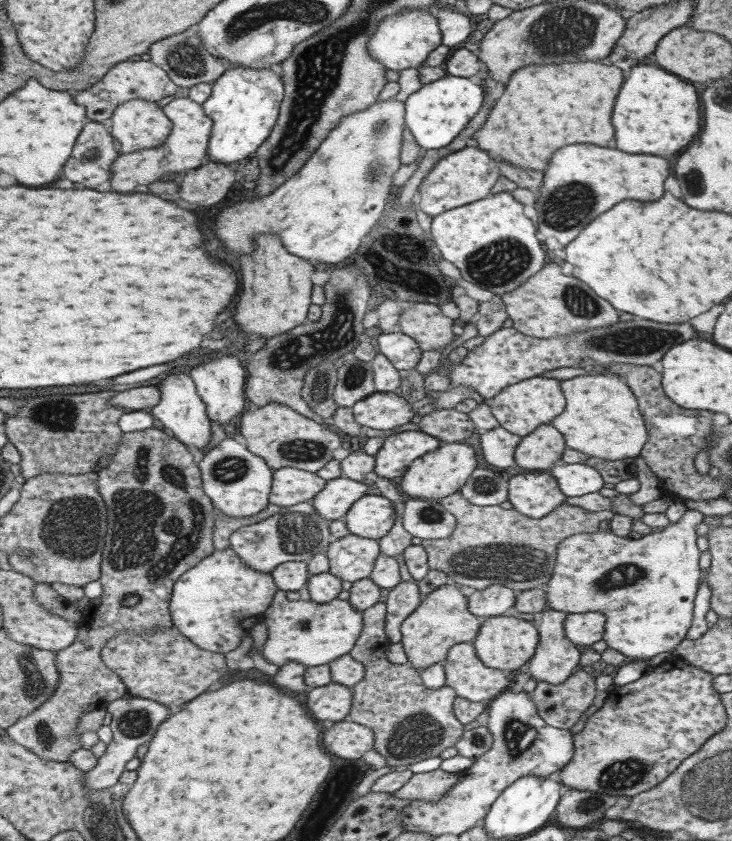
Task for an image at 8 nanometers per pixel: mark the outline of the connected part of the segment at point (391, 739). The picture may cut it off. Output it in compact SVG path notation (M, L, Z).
M377 602L361 613L361 631L348 656L363 666L364 673L362 681L350 688L353 704L349 707L349 713L347 713L345 720L367 726L369 730L372 730L374 734L372 748L385 759L387 767L404 768L404 766L429 758L439 757L443 750L454 747L464 730L463 725L455 718L452 711L456 695L451 688L444 685L436 690L427 689L422 684L416 670L407 664L390 664L386 660L385 653L390 643L384 634L385 611L385 602Z

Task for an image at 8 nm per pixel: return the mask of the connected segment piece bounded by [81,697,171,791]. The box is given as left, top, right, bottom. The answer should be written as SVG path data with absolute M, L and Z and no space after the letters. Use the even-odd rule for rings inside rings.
M131 697L130 699L119 698L109 702L104 708L110 712L109 728L111 730L111 741L106 745L104 754L97 759L97 764L87 772L83 772L81 784L87 791L99 791L109 789L116 782L125 764L136 754L138 746L146 744L151 740L157 725L161 724L168 715L171 715L169 707L155 700Z

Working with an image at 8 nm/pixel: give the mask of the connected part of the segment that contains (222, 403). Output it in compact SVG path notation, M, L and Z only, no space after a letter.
M231 354L221 356L217 359L199 362L189 368L188 375L194 382L195 390L199 398L205 404L207 419L217 422L219 426L229 424L231 418L235 418L239 412L244 412L247 400L244 398L244 374L239 360Z

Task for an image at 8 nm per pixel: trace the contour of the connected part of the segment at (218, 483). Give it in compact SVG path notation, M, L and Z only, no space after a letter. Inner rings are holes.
M226 437L213 445L197 461L200 470L201 486L215 510L228 518L245 518L261 512L268 502L272 469L262 458L251 454L245 445Z

